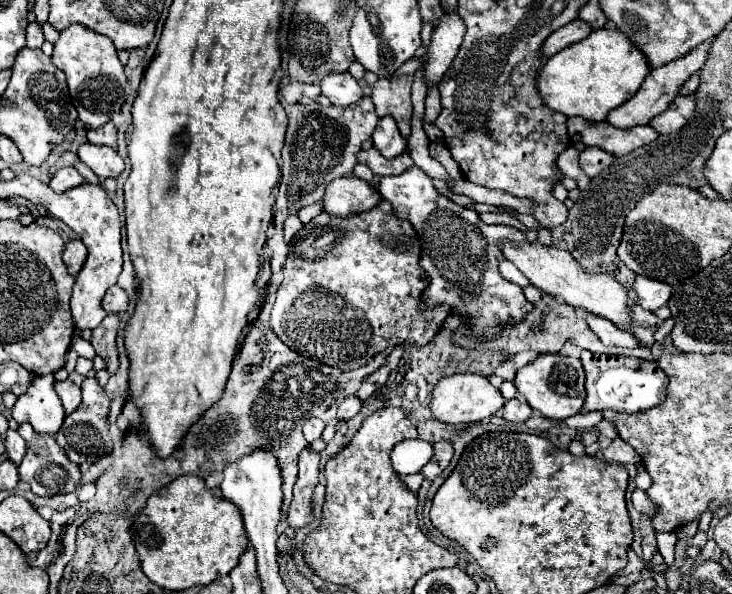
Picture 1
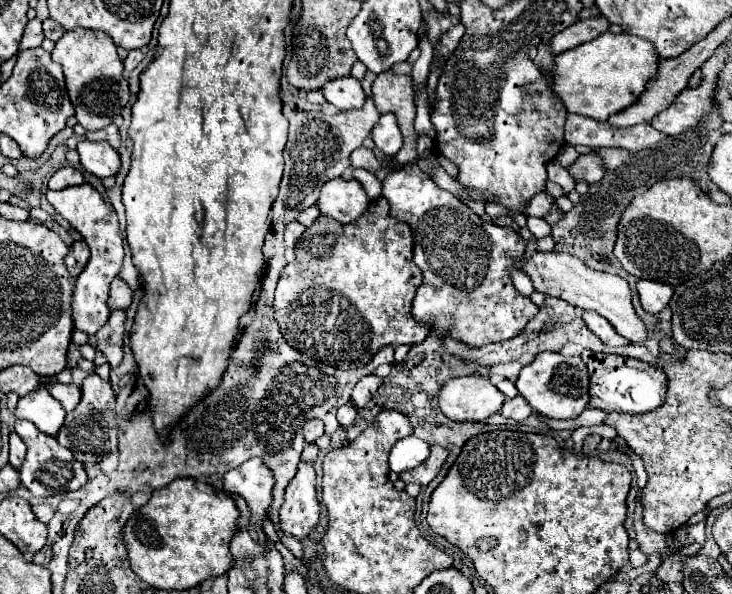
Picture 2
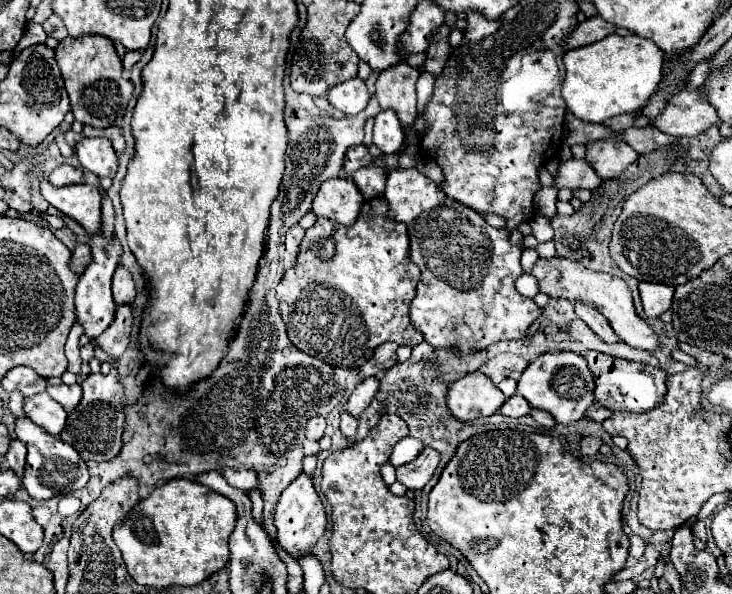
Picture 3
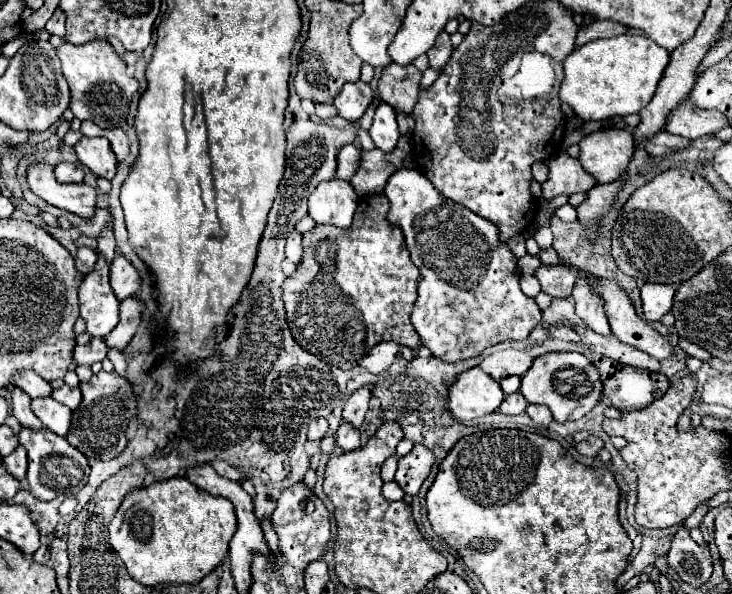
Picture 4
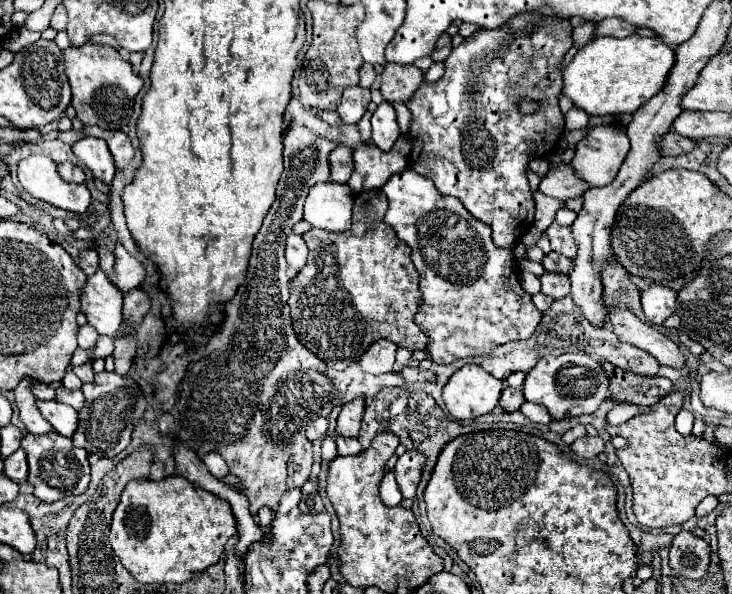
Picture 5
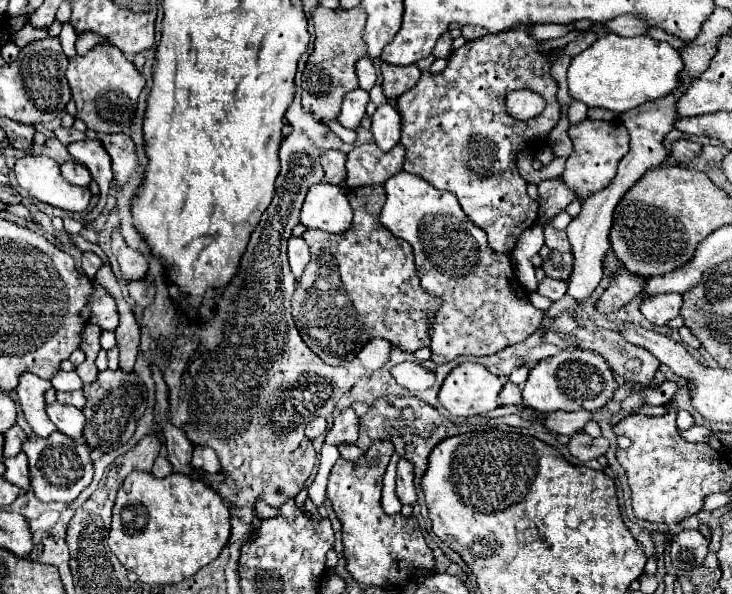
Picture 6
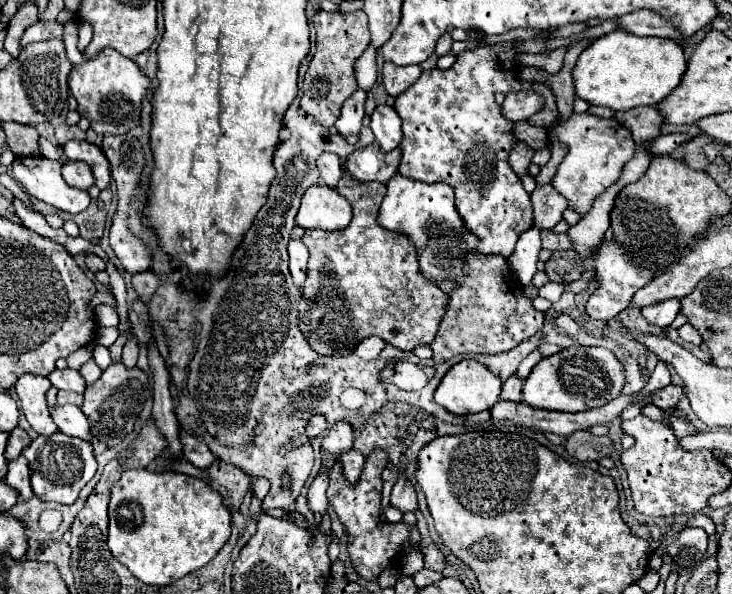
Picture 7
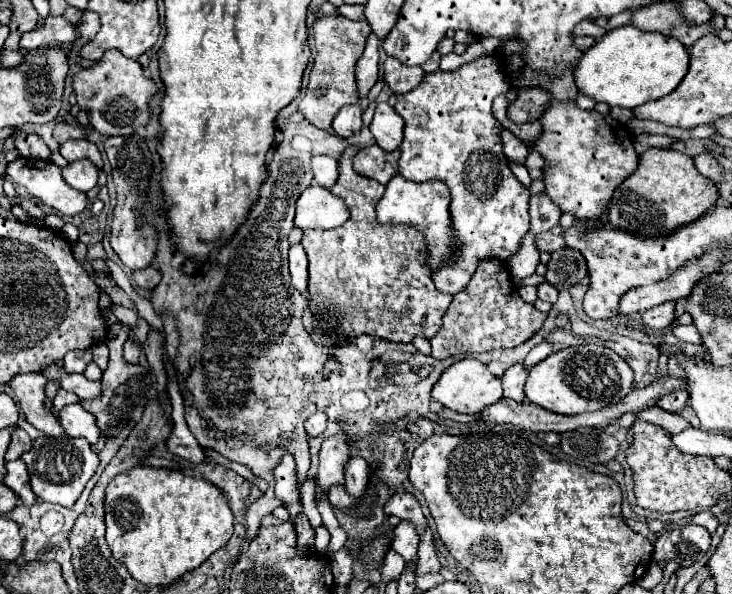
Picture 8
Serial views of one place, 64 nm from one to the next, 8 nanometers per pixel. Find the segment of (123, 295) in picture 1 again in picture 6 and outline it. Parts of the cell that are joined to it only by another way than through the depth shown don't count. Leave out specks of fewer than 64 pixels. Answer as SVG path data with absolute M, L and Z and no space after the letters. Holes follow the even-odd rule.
M116 228L112 232L112 252L114 252L126 280L138 280L138 278L146 276L146 272L148 272L146 256L126 244L126 240L120 234L120 228Z

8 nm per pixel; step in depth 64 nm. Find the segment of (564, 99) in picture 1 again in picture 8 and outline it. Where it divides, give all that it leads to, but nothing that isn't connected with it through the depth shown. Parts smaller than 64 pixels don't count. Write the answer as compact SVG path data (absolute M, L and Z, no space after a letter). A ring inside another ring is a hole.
M620 26L606 32L600 42L584 52L574 76L578 92L592 96L596 102L634 108L674 92L688 72L688 62L690 54L678 38L660 32L644 32L636 26Z

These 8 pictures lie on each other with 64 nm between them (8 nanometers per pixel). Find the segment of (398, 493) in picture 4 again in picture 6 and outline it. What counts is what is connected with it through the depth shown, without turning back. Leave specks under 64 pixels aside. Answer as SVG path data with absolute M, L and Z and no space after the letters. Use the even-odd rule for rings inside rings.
M396 453L392 455L389 465L383 476L381 503L383 510L388 515L400 513L402 508L402 504L398 500L398 497L395 493L396 466L399 458L399 455Z

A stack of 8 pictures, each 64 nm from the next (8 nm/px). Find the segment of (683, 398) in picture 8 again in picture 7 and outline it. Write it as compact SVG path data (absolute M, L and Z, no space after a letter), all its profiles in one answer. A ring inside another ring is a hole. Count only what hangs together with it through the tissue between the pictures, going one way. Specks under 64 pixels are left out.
M670 384L666 388L660 388L654 396L654 406L662 408L662 410L674 410L676 404L684 398L684 390L682 386L676 386L676 384Z

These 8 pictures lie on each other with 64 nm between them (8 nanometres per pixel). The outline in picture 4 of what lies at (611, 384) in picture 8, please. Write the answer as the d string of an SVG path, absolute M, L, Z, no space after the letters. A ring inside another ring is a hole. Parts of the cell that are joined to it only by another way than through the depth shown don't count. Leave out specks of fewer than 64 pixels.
M554 352L534 360L530 370L522 376L520 392L530 404L546 404L556 422L578 420L588 414L602 398L602 378L598 368L580 352Z

